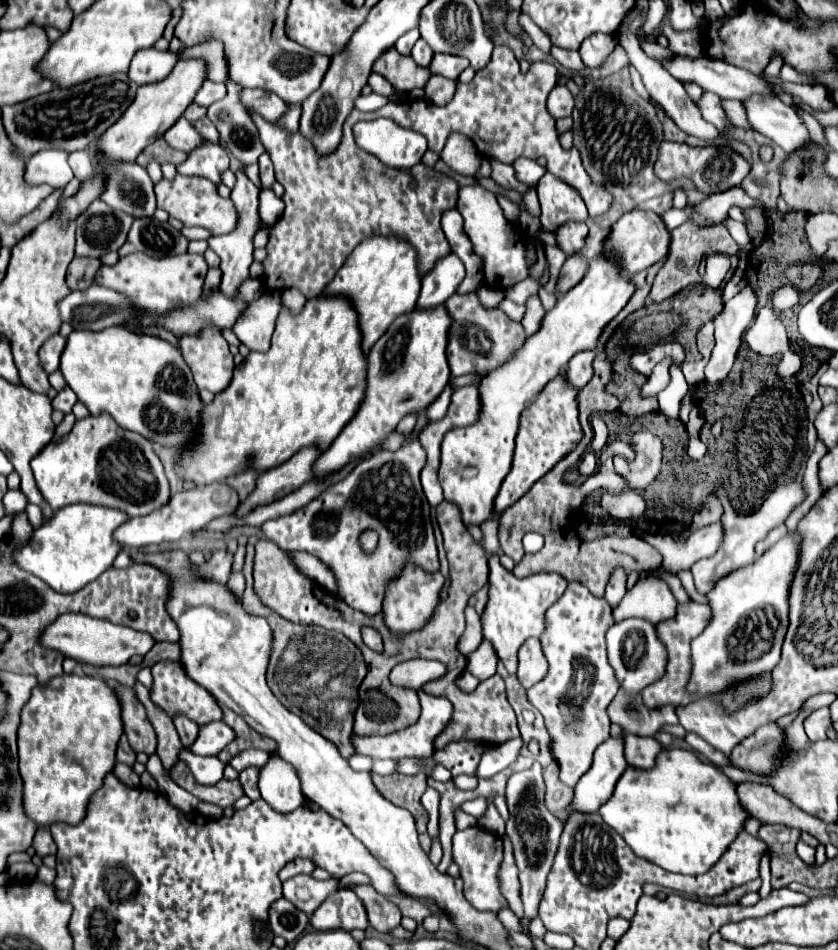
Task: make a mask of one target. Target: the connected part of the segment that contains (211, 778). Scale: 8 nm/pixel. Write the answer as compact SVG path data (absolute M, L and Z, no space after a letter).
M182 750L180 752L180 760L188 760L190 770L198 778L198 782L202 782L202 784L214 784L214 782L218 782L222 778L224 764L216 756L202 758L202 756L194 756L192 752Z

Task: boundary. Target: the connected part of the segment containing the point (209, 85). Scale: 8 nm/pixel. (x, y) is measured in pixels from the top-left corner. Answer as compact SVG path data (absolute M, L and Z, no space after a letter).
M206 80L200 86L200 92L194 96L194 102L200 104L200 106L210 106L212 102L216 102L216 100L220 100L224 96L226 96L226 84L216 84L216 82Z

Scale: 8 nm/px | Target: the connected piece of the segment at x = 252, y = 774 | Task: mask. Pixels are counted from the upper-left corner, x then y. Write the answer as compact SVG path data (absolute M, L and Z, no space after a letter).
M246 768L240 772L240 784L244 788L244 794L250 798L250 800L260 800L260 792L256 788L256 780L258 780L258 774L260 774L260 768Z

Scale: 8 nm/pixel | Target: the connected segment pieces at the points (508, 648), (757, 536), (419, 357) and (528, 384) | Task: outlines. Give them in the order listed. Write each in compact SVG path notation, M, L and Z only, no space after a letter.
M490 556L490 582L488 582L488 602L482 612L482 632L484 638L490 640L496 648L496 654L500 662L506 666L510 674L516 674L518 668L518 650L528 638L540 638L540 632L544 632L544 614L548 608L564 594L564 588L568 586L566 578L562 578L556 572L536 572L526 578L516 578L512 572L508 572L498 556Z
M790 482L790 484L778 486L778 488L768 496L768 500L766 500L754 514L750 514L750 516L740 516L740 514L736 514L736 510L734 510L734 508L730 506L730 502L726 500L722 488L716 490L716 496L718 496L718 500L720 500L722 506L724 506L724 514L722 514L722 518L720 518L722 528L724 528L724 540L722 540L722 544L720 544L720 548L718 548L718 552L716 552L714 556L702 558L702 560L698 560L698 562L692 566L694 584L696 584L696 590L698 590L700 594L706 594L706 592L714 586L714 582L720 580L722 576L726 576L730 570L734 570L734 568L738 568L738 566L744 566L744 564L750 564L750 562L754 560L754 546L756 546L756 542L760 542L762 538L766 538L766 534L768 534L774 526L782 524L782 522L788 518L788 514L792 512L792 508L804 498L804 492L802 492L802 484L800 484L800 482Z
M442 306L430 310L412 310L394 320L386 334L372 346L368 354L368 380L366 394L356 416L344 426L332 446L316 460L314 480L324 480L348 464L366 458L376 450L376 444L398 426L398 422L420 410L426 410L432 400L444 390L450 380L450 368L446 362L446 334L452 320Z
M598 256L590 264L582 282L576 284L572 292L560 296L556 306L546 312L538 332L528 336L504 364L482 378L478 386L478 420L470 426L446 432L442 440L442 464L438 470L444 500L460 508L462 522L466 526L482 524L494 516L492 502L512 464L514 438L518 434L522 410L544 390L550 380L562 372L564 364L568 364L574 354L596 348L602 328L626 306L634 290L634 284L630 284L628 278L622 278L616 260Z

